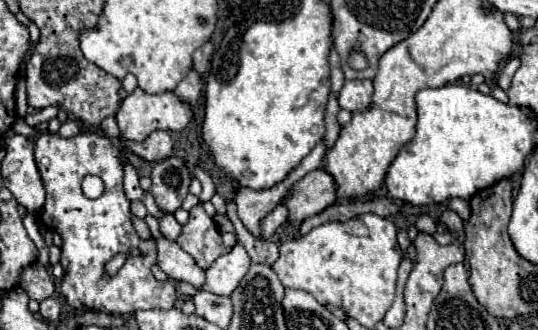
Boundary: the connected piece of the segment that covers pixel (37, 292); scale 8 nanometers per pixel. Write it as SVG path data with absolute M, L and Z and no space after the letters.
M33 263L31 267L23 269L21 273L21 279L19 279L19 285L27 291L27 295L35 301L41 301L41 299L47 299L53 295L55 291L55 285L53 285L53 279L49 275L49 271L41 265L41 263Z

